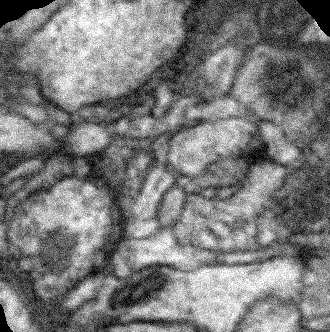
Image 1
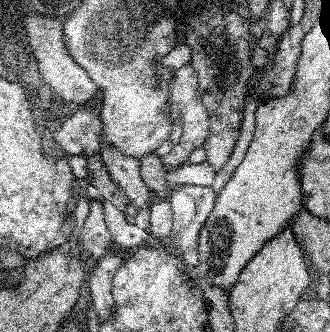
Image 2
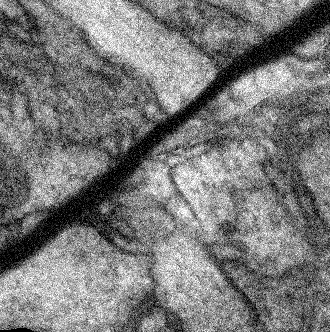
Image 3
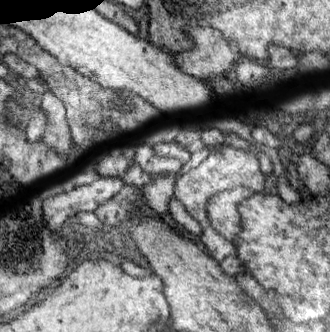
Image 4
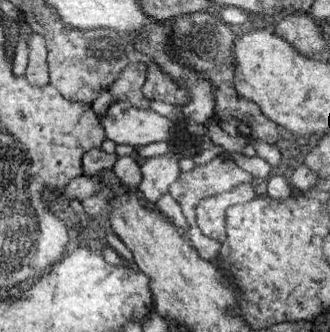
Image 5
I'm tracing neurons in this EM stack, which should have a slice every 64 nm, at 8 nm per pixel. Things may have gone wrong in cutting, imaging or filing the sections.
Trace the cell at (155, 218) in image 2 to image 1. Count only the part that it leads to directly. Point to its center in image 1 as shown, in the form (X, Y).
(139, 229)

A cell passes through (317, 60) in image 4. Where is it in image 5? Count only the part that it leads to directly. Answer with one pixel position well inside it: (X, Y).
(303, 34)

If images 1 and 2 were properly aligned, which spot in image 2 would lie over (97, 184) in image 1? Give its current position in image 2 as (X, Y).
(135, 257)

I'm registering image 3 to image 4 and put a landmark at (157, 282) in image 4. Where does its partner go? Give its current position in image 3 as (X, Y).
(143, 258)

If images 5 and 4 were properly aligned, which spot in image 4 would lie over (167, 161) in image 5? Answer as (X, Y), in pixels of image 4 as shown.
(170, 160)

